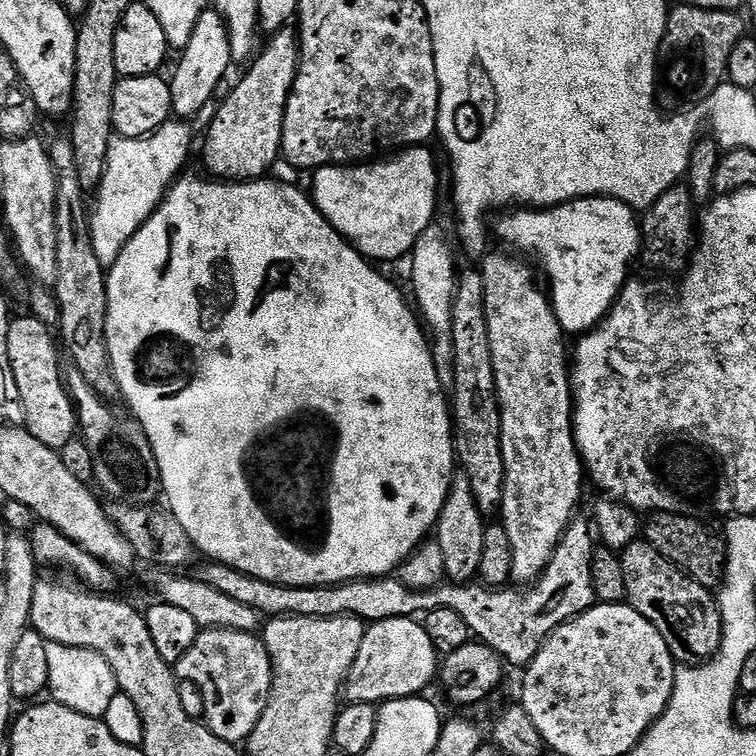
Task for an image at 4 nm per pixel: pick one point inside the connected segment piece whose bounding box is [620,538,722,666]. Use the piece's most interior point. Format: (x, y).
(688, 615)

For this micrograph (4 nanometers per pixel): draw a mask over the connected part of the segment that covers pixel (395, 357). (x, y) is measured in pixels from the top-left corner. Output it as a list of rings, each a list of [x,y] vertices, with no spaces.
[[[181,175],[168,189],[167,196],[156,209],[155,214],[141,226],[138,234],[134,234],[134,238],[130,238],[130,242],[126,242],[122,254],[118,254],[118,262],[114,262],[114,266],[106,272],[108,282],[106,338],[112,372],[116,375],[116,385],[120,388],[122,400],[132,407],[131,415],[143,426],[146,438],[154,450],[154,458],[158,462],[160,471],[160,486],[163,495],[165,497],[168,495],[167,507],[176,515],[178,522],[182,522],[182,530],[186,530],[193,545],[199,551],[201,548],[208,555],[209,561],[225,564],[234,570],[250,574],[254,578],[262,578],[275,584],[344,584],[347,580],[375,580],[381,576],[393,575],[399,569],[400,563],[419,544],[424,543],[433,535],[442,514],[442,506],[448,497],[448,488],[453,482],[454,469],[458,464],[456,442],[452,430],[450,396],[438,378],[436,360],[432,357],[432,344],[413,305],[409,301],[409,305],[404,301],[403,294],[376,269],[379,267],[369,263],[333,228],[332,223],[316,209],[315,204],[305,193],[303,196],[298,189],[291,188],[288,184],[279,184],[278,181],[272,180],[273,178],[225,182],[219,178],[203,180],[200,176],[188,175]]]

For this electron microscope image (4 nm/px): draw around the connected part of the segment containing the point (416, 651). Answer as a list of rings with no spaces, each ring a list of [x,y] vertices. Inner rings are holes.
[[[411,616],[386,618],[369,623],[364,630],[362,646],[358,646],[358,658],[350,666],[342,696],[350,704],[375,704],[385,700],[401,700],[407,696],[419,696],[438,676],[438,653],[423,623]]]

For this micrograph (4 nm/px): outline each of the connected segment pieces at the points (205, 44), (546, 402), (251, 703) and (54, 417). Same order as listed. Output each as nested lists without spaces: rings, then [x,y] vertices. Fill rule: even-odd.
[[[206,10],[198,18],[194,26],[194,34],[190,34],[190,42],[179,53],[180,65],[176,73],[170,76],[172,85],[172,111],[177,117],[192,118],[196,116],[216,96],[218,82],[229,75],[228,68],[233,67],[230,54],[230,38],[224,25],[224,19],[214,10]]]
[[[504,252],[487,256],[483,257],[484,264],[481,263],[479,269],[482,286],[486,286],[486,326],[490,330],[490,358],[494,362],[496,393],[500,399],[500,441],[502,462],[506,466],[504,497],[498,516],[506,534],[510,534],[510,547],[514,550],[512,580],[517,585],[527,586],[546,570],[564,531],[577,515],[580,491],[586,485],[586,469],[576,448],[576,440],[572,437],[574,405],[570,356],[564,353],[566,333],[554,314],[549,293],[541,285],[541,289],[536,285],[537,273],[531,263],[515,255],[507,256]]]
[[[206,628],[196,635],[194,646],[186,650],[174,671],[181,681],[189,680],[200,691],[204,699],[203,723],[215,736],[226,742],[240,746],[247,741],[248,736],[258,726],[258,718],[262,718],[262,710],[266,710],[266,702],[272,689],[272,663],[263,639],[256,632],[239,632],[225,628]]]
[[[23,315],[17,320],[15,317],[8,326],[8,353],[24,411],[23,427],[27,428],[31,436],[38,438],[42,446],[62,450],[66,442],[77,435],[78,425],[76,405],[72,402],[72,395],[68,393],[65,373],[60,373],[61,349],[49,325],[42,323],[37,316]]]

